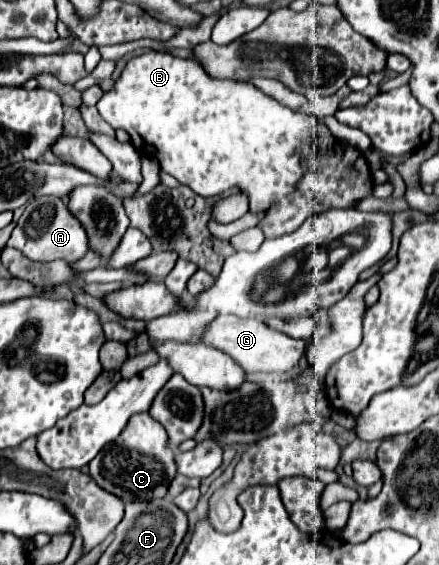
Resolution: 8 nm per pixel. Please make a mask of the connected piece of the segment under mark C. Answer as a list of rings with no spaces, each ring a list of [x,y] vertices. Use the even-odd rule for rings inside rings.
[[[149,413],[133,415],[119,439],[103,447],[89,463],[89,475],[101,489],[117,495],[123,503],[153,501],[165,497],[169,483],[177,475],[175,451],[169,445],[165,427],[157,423]]]

